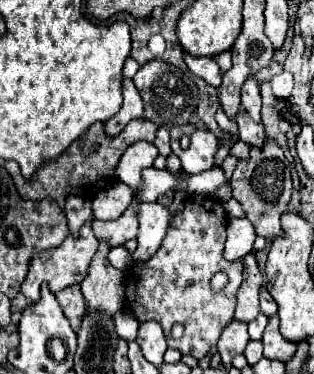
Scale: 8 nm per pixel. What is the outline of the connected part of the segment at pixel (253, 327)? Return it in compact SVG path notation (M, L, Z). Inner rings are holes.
M258 314L254 320L248 322L248 334L252 340L260 340L262 338L262 332L266 328L266 322L268 322L268 316L266 314Z

